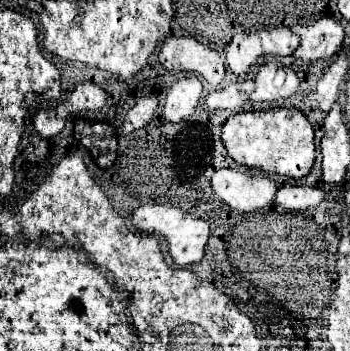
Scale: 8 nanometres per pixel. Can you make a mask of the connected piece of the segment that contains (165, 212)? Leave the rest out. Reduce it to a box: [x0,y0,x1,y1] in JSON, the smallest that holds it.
[133,205,211,267]

